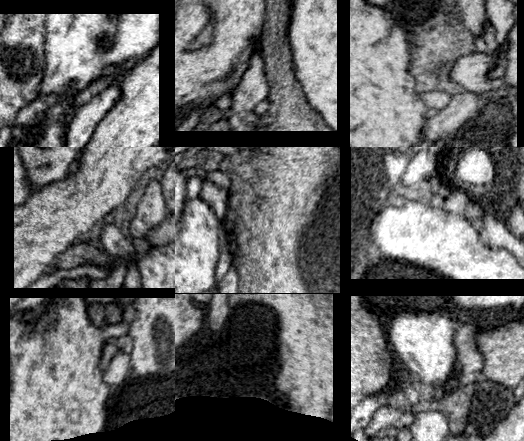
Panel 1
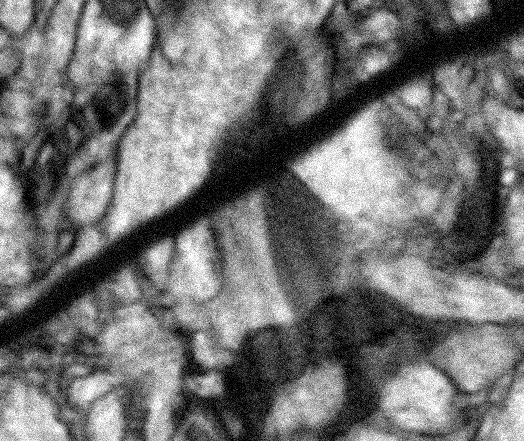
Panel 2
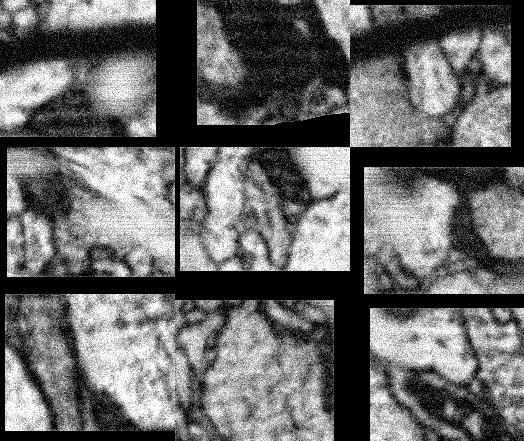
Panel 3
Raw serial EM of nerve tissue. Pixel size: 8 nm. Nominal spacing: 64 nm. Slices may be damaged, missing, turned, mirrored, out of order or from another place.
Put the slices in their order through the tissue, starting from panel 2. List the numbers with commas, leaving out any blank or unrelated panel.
2, 3, 1

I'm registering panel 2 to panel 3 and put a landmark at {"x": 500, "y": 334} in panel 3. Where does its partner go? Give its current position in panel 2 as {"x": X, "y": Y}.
{"x": 44, "y": 35}

